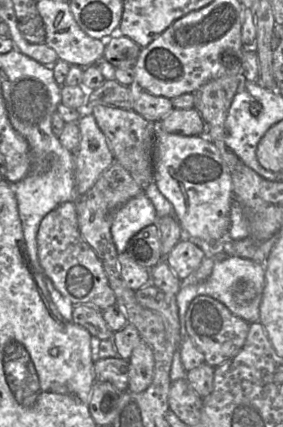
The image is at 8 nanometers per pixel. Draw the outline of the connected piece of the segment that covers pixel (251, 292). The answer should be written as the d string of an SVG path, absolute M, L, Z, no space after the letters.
M228 256L215 262L211 275L201 283L184 283L176 294L182 340L186 332L186 312L191 301L199 295L210 296L222 304L237 317L246 322L259 322L259 309L264 288L264 265L237 256Z

